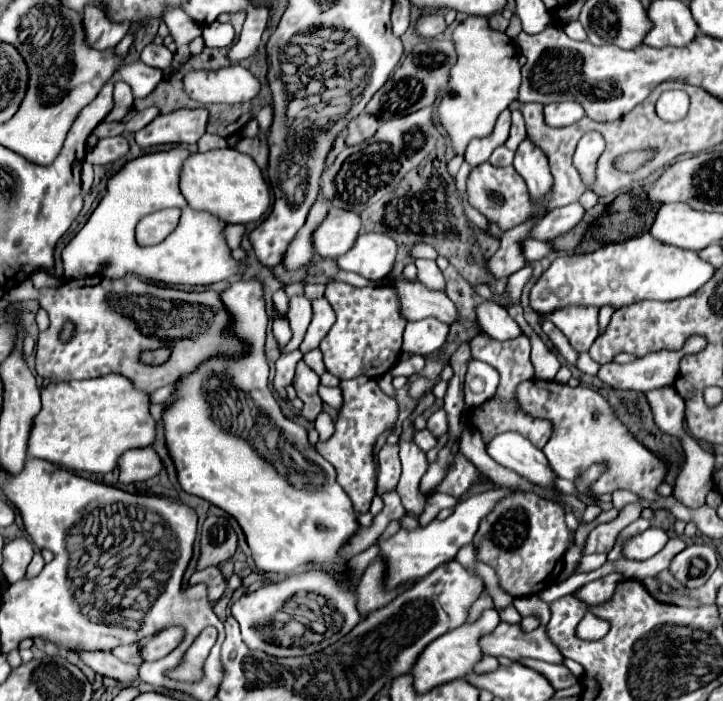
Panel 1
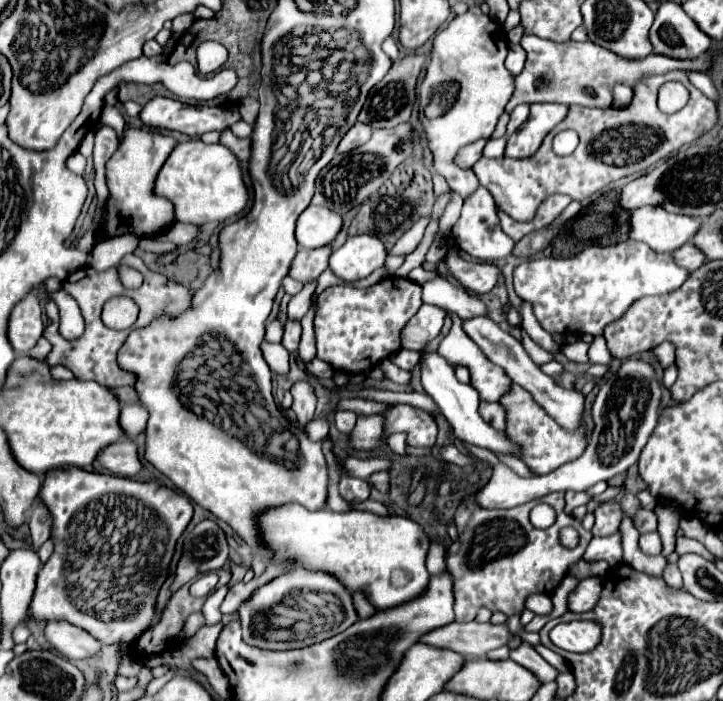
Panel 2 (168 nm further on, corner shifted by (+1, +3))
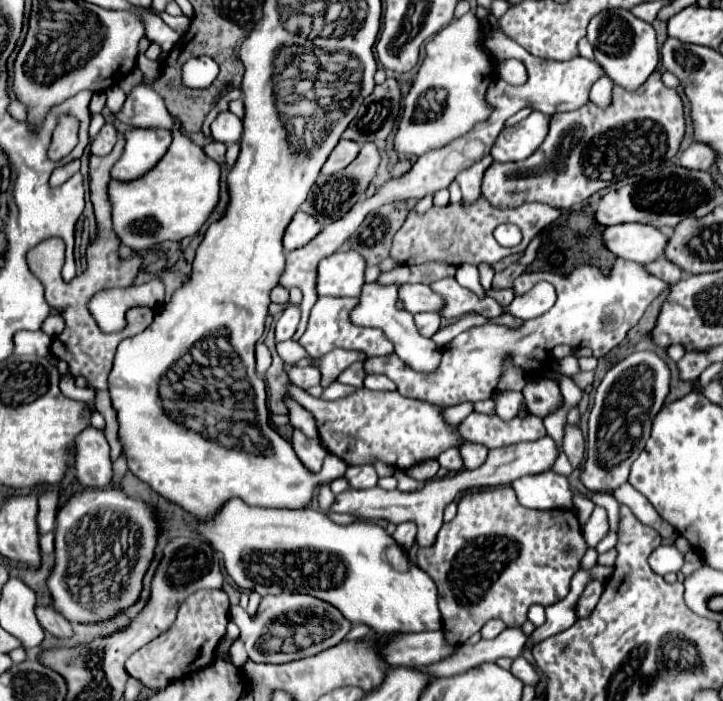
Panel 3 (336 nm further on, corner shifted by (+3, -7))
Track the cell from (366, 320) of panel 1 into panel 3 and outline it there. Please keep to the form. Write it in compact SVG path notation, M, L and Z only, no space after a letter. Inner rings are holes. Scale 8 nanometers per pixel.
M325 296L315 302L315 306L311 310L309 326L307 326L305 334L299 338L299 344L309 352L311 358L323 358L333 348L363 352L367 358L389 356L395 352L393 342L389 342L389 338L385 338L383 330L353 326L353 322L349 322L349 310L353 310L353 306L357 306L357 298L329 298L329 296Z

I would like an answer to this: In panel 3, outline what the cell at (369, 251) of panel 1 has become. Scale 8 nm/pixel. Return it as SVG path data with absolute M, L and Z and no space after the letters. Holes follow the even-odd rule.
M357 250L335 252L319 262L317 294L319 296L359 296L365 284L367 262Z

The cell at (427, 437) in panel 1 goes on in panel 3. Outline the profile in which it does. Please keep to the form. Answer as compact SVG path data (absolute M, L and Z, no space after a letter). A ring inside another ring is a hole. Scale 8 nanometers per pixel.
M545 472L535 476L517 478L513 484L517 500L525 508L537 510L553 510L553 508L573 508L573 490L569 486L567 476Z

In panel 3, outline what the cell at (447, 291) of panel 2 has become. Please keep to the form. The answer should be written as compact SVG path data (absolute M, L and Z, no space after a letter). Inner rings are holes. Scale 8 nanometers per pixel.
M403 284L399 286L399 298L405 304L405 310L411 314L417 312L435 312L441 314L441 302L439 294L433 294L433 290L427 284Z

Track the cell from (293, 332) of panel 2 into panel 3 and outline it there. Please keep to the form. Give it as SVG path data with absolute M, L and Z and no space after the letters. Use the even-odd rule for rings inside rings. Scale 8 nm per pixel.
M287 306L283 316L279 318L277 326L275 326L275 338L277 342L285 342L285 340L291 340L295 330L297 330L297 324L299 324L299 306Z

